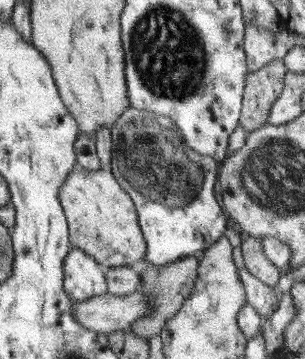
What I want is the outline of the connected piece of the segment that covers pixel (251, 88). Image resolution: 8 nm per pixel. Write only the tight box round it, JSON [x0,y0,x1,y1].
[238,59,288,135]

